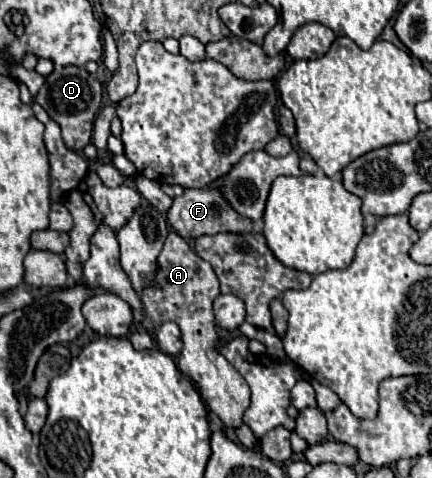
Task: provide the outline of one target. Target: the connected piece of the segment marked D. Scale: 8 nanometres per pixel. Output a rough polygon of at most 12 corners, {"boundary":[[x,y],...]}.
{"boundary":[[55,68],[35,96],[65,146],[91,140],[101,84],[85,68]]}

